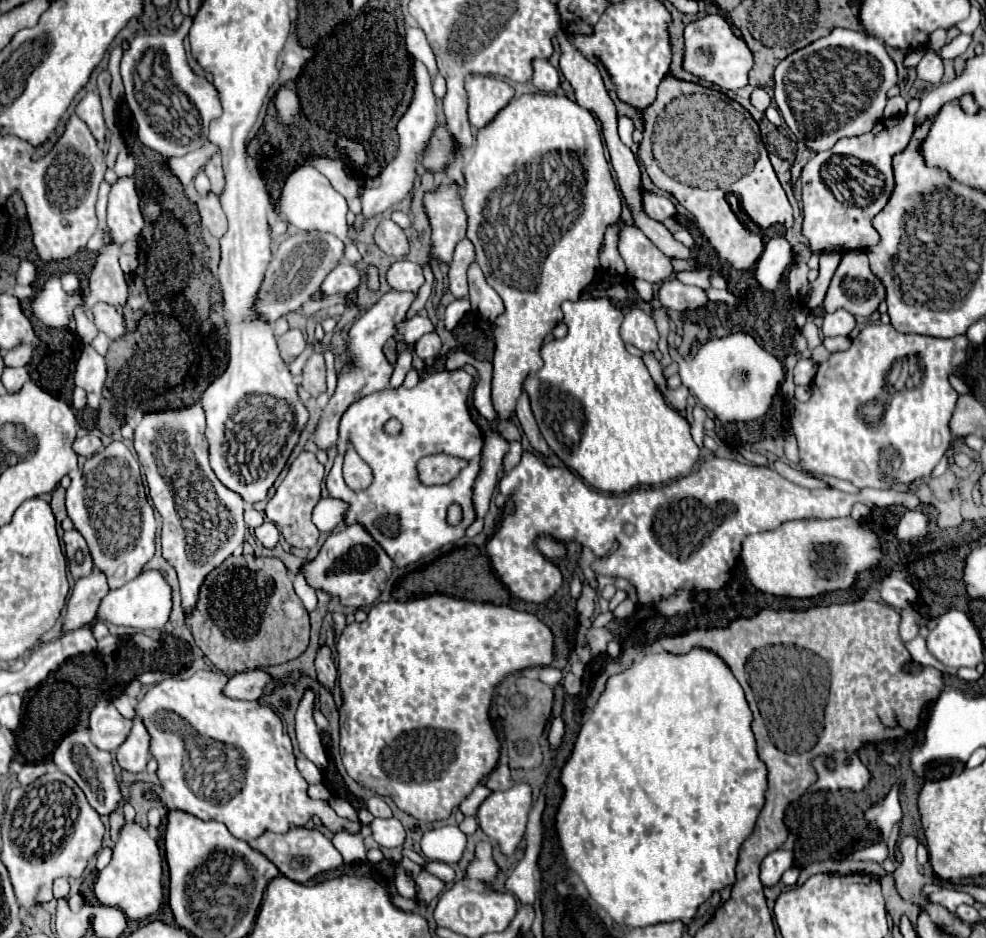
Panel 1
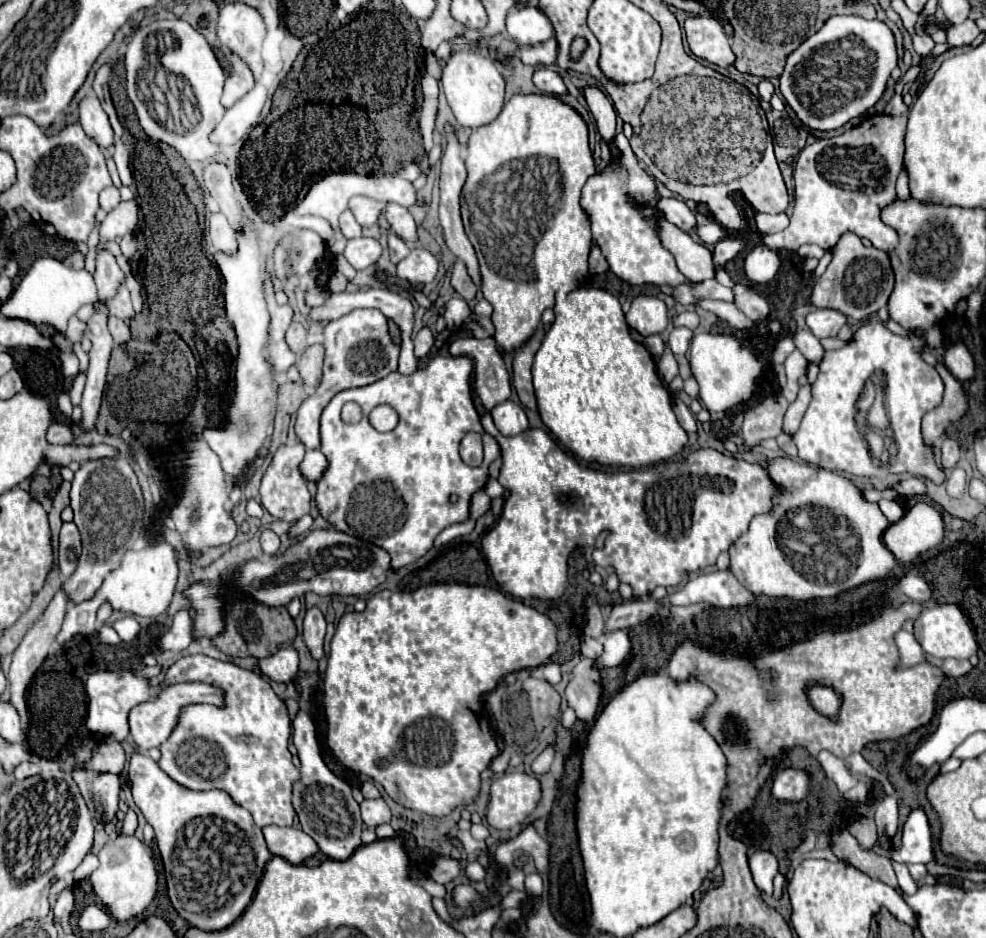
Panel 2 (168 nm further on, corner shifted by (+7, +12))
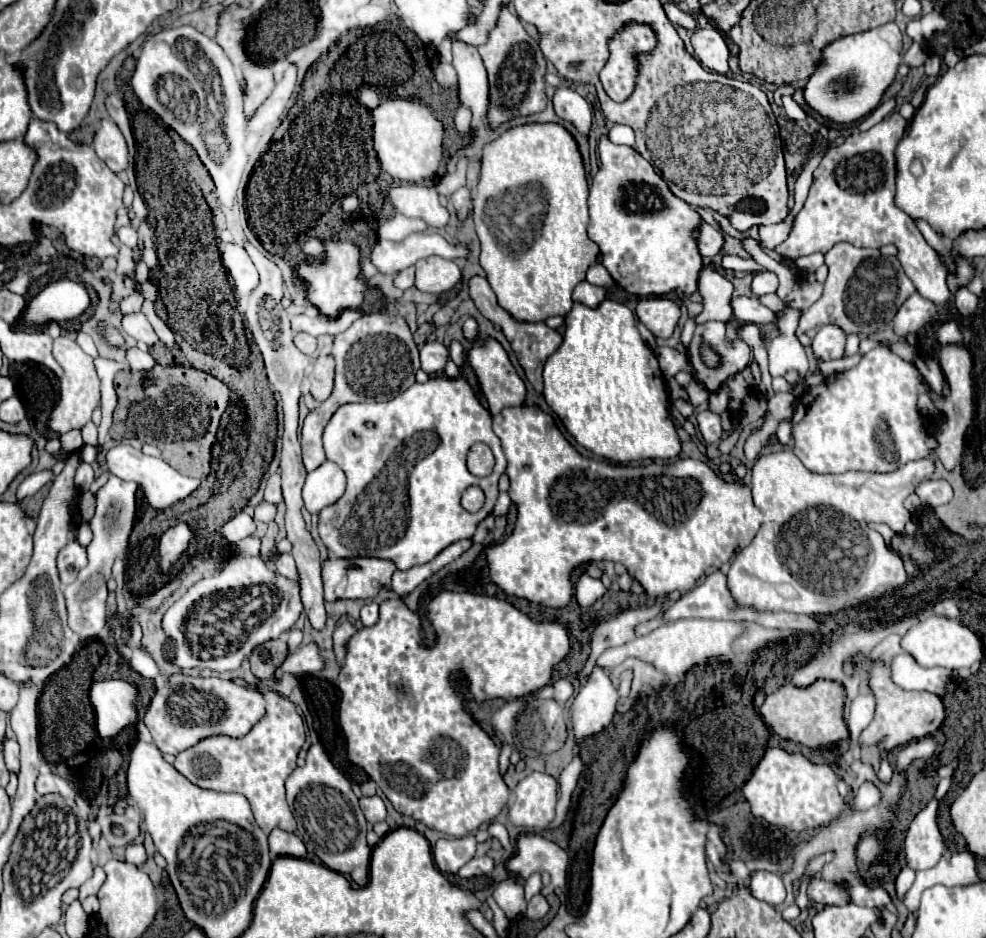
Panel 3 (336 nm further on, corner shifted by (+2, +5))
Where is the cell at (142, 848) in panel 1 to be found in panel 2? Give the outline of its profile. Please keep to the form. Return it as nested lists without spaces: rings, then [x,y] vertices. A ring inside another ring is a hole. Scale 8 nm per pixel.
[[[119,836],[113,842],[107,842],[99,852],[99,868],[89,880],[103,908],[119,922],[139,916],[153,902],[157,892],[157,872],[153,858],[135,836]]]

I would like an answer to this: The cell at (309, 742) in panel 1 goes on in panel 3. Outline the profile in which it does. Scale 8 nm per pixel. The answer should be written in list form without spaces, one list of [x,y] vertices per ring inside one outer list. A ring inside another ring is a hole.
[[[310,745],[306,765],[298,767],[286,781],[290,809],[298,821],[298,831],[308,847],[326,867],[348,875],[354,883],[366,885],[370,847],[366,843],[366,819],[352,793],[350,781],[332,765],[322,745]]]

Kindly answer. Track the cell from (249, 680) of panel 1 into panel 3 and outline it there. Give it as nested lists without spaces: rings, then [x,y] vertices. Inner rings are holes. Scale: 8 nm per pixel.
[[[308,643],[304,647],[300,647],[296,653],[288,655],[288,659],[280,665],[280,669],[284,673],[292,673],[292,675],[304,675],[304,673],[316,673],[322,669],[322,657],[320,651],[314,643]]]

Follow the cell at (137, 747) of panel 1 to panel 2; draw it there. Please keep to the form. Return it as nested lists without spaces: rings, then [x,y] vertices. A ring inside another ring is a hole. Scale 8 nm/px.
[[[181,682],[181,684],[161,688],[159,696],[155,696],[143,704],[137,704],[129,714],[129,726],[131,726],[131,736],[133,736],[135,746],[143,752],[147,752],[153,746],[161,746],[171,736],[173,728],[177,726],[177,718],[179,718],[183,706],[189,706],[189,704],[225,706],[225,694],[217,686],[211,686],[205,682]]]

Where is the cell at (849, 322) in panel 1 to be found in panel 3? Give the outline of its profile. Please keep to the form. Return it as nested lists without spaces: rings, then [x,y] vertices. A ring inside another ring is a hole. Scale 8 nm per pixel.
[[[822,325],[812,341],[814,357],[818,359],[838,359],[844,355],[846,333],[838,325]]]

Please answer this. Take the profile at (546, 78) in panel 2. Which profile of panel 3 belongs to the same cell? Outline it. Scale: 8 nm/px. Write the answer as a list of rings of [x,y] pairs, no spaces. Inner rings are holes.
[[[560,85],[552,95],[552,105],[558,117],[574,123],[578,131],[588,135],[592,125],[592,105],[584,97],[580,97],[574,89]]]

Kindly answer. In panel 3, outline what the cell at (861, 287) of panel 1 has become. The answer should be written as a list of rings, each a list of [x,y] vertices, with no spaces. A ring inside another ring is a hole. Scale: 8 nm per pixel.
[[[836,243],[826,255],[828,279],[824,283],[822,297],[804,311],[798,323],[798,335],[822,327],[826,323],[840,325],[846,333],[872,335],[886,325],[896,315],[896,309],[916,291],[906,287],[906,275],[896,257],[882,257],[878,249],[858,249],[850,243]]]

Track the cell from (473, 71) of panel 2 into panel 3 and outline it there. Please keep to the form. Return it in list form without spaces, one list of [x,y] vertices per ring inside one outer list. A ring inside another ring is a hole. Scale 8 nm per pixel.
[[[454,43],[454,69],[458,73],[458,97],[460,105],[472,113],[472,131],[486,129],[488,117],[488,75],[482,63],[482,57],[476,53],[476,47],[466,43]]]

